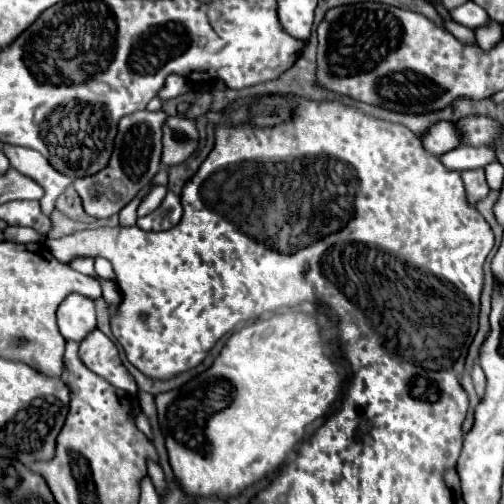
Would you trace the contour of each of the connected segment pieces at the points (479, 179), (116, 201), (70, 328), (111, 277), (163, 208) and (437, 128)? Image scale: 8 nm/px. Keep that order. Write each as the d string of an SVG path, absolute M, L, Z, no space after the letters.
M483 168L464 171L461 173L461 178L463 178L463 184L465 184L471 206L475 206L477 200L481 200L481 198L485 198L489 194L489 186L485 182Z
M163 110L159 112L133 112L119 122L119 132L115 138L115 150L111 154L111 160L107 168L97 172L95 176L87 178L75 178L73 186L77 194L81 196L83 210L93 218L109 218L117 214L125 204L131 202L131 198L147 186L153 176L159 170L161 160L161 126L165 122L167 114Z
M71 294L57 310L57 326L65 340L81 342L89 332L97 328L95 306L81 294Z
M99 257L95 259L95 271L106 280L111 282L115 282L116 280L111 263L104 258Z
M167 192L163 204L149 216L139 218L137 226L145 232L159 232L159 230L169 230L173 226L179 224L183 216L183 208L181 208L181 200L179 196L175 196L173 192Z
M437 122L429 128L429 132L423 136L423 146L435 154L441 156L449 150L459 148L463 142L459 142L459 130L451 122Z

